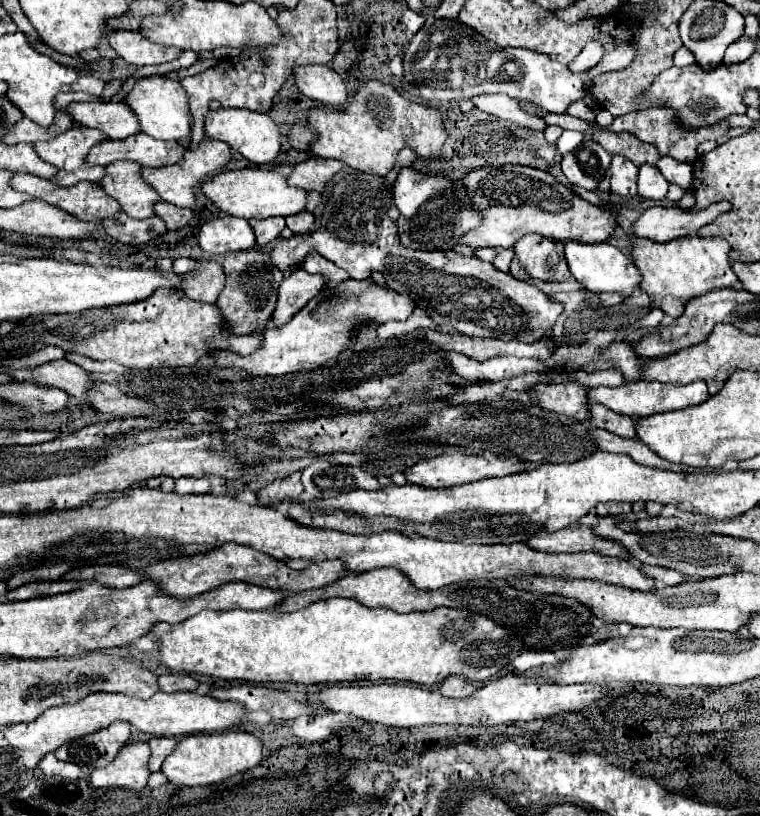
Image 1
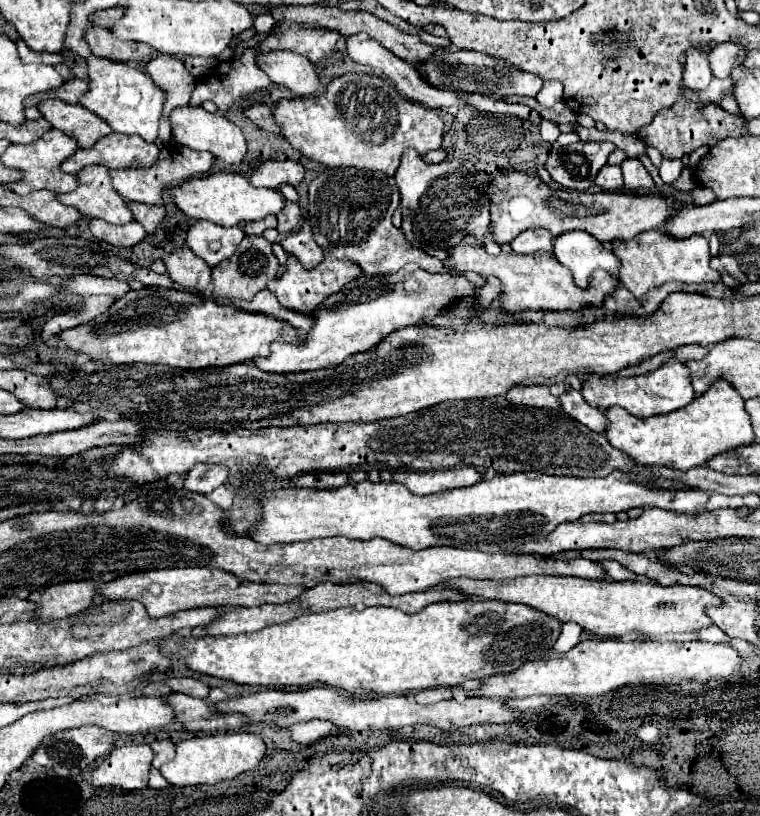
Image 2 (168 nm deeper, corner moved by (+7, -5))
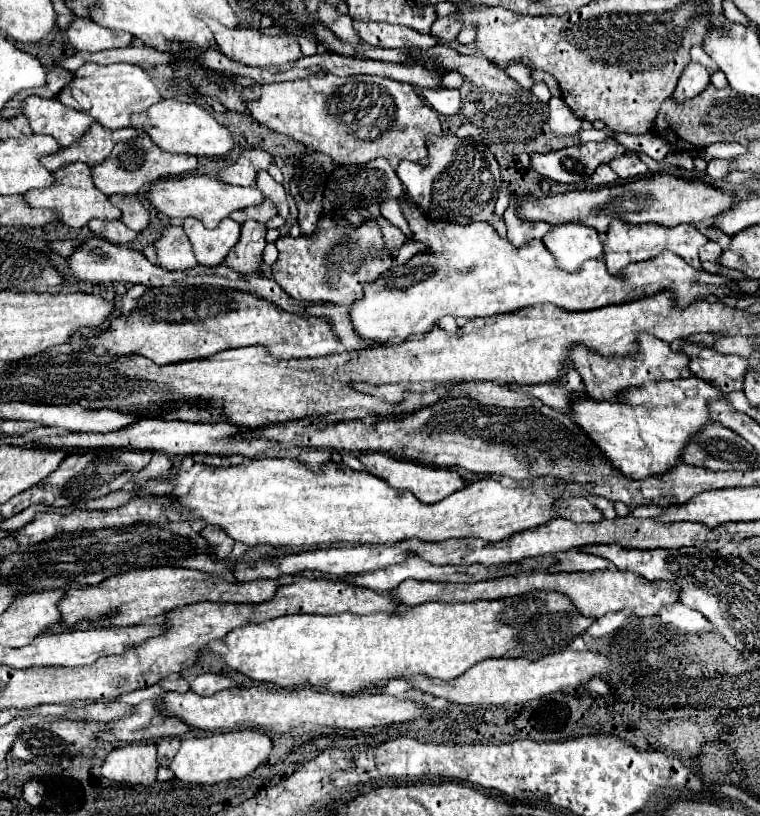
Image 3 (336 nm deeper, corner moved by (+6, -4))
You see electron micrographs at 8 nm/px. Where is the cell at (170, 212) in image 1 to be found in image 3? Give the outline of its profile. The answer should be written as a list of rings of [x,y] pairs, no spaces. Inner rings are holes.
[[[111,195],[109,201],[121,209],[121,221],[133,231],[143,231],[149,225],[149,211],[137,195]]]

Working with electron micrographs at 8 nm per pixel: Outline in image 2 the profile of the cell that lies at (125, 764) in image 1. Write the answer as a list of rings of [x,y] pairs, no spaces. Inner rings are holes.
[[[148,744],[114,748],[110,756],[94,770],[92,784],[116,786],[124,790],[146,788],[150,764],[152,764],[152,748]]]

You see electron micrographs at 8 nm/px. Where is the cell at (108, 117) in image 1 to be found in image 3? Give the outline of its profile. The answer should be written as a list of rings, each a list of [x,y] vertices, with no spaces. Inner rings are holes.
[[[27,97],[23,103],[23,115],[29,117],[33,133],[51,135],[61,147],[69,147],[79,141],[95,123],[91,115],[63,105],[59,99]]]

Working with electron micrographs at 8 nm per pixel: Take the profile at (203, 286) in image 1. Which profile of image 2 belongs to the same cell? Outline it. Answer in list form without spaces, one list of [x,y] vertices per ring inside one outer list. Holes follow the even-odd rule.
[[[182,246],[164,258],[168,276],[186,290],[212,290],[210,266],[192,254],[188,246]]]

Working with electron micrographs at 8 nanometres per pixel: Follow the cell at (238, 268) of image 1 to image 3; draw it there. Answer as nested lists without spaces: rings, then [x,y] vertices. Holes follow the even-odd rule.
[[[245,221],[245,225],[241,225],[241,239],[229,251],[223,265],[239,275],[261,275],[259,267],[263,265],[265,233],[265,225],[257,221]]]

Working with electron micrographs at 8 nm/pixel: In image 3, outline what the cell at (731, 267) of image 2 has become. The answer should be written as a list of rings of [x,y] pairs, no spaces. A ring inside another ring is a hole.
[[[709,241],[707,245],[701,247],[701,253],[699,253],[701,261],[711,261],[711,263],[717,263],[719,257],[721,257],[721,247],[713,241]]]

